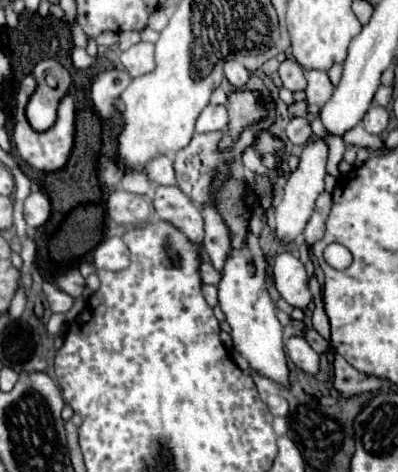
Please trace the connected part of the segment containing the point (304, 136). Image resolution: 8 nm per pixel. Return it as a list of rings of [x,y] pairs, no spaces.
[[[292,118],[290,124],[286,126],[286,136],[292,144],[306,144],[312,136],[308,118]]]

